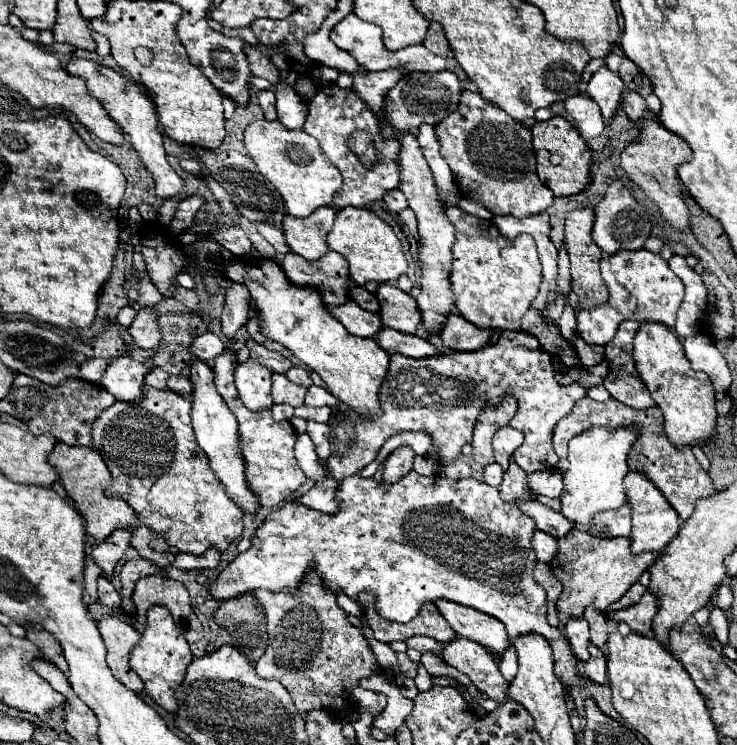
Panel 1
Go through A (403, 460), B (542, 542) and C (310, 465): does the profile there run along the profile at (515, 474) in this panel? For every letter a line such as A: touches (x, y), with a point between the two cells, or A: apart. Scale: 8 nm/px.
A: apart
B: apart
C: touches (519, 466)

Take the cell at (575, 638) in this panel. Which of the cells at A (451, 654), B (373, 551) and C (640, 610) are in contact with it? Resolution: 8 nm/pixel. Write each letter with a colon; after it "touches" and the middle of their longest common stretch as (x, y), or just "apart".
A: apart
B: touches (570, 648)
C: apart

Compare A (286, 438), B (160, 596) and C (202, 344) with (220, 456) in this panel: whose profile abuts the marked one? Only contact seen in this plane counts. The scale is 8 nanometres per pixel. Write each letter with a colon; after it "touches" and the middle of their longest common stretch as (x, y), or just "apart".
A: touches (238, 435)
B: apart
C: touches (201, 359)

